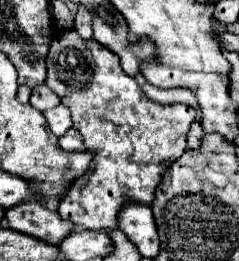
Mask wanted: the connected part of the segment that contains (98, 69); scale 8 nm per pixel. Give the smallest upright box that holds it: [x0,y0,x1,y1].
[45,30,197,230]

